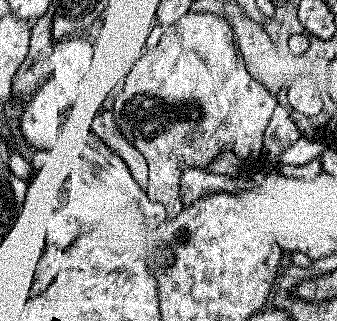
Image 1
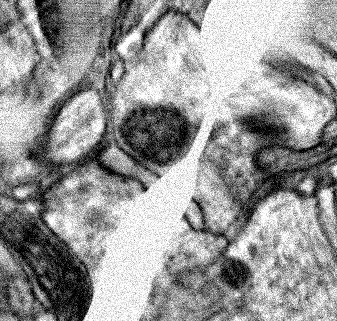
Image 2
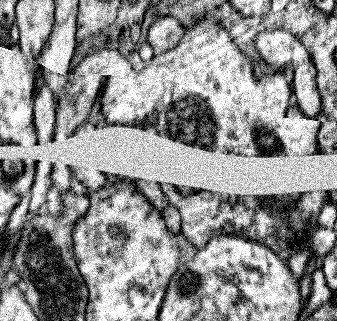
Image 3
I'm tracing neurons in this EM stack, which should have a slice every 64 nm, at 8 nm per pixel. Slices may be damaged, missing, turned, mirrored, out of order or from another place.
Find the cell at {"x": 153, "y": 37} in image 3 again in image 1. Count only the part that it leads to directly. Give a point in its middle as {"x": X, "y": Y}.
{"x": 170, "y": 10}

